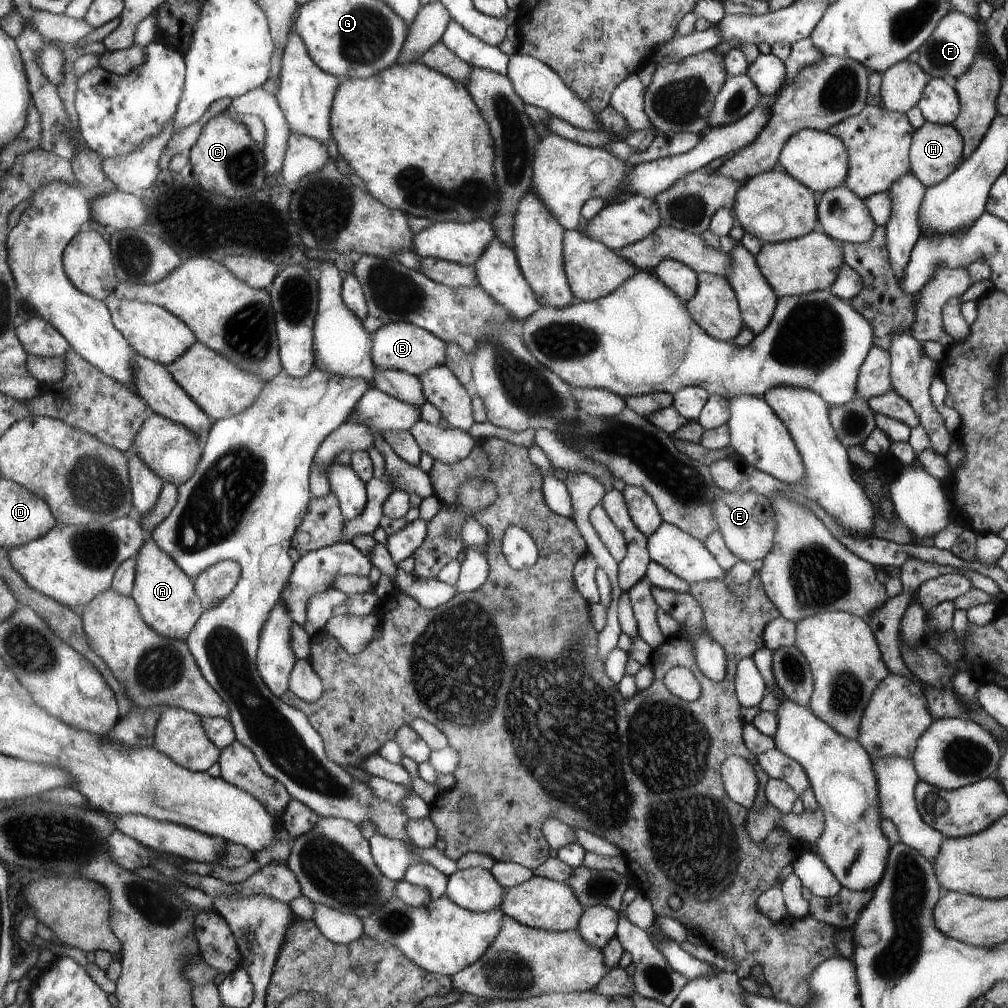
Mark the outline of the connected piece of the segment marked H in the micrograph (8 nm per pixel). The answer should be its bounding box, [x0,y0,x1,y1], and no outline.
[909,121,965,189]

